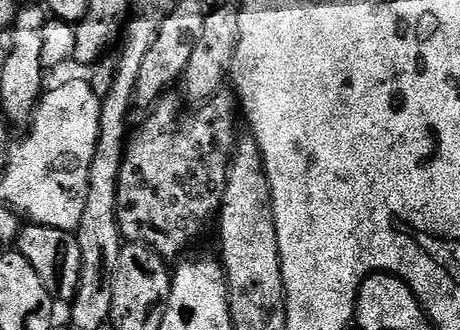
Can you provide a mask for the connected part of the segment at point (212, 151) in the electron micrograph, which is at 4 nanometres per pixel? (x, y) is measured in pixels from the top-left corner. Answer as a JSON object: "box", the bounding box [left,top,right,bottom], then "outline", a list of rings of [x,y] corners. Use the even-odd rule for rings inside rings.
{"box":[115,93,240,260],"outline":[[[219,93],[218,97],[205,103],[195,112],[191,118],[182,118],[182,114],[178,111],[178,102],[171,96],[163,96],[158,99],[156,105],[149,111],[150,114],[146,118],[146,123],[139,128],[138,131],[133,131],[132,137],[129,139],[126,148],[126,159],[122,162],[122,171],[118,177],[118,195],[116,196],[115,210],[118,214],[118,231],[122,233],[123,239],[130,244],[141,243],[143,246],[148,246],[155,250],[159,256],[167,260],[173,260],[177,254],[182,254],[202,233],[206,230],[206,225],[213,223],[217,219],[222,208],[222,197],[224,196],[224,188],[226,187],[226,177],[230,171],[231,157],[240,141],[238,130],[234,127],[234,110],[236,114],[236,102],[229,93]]]}

